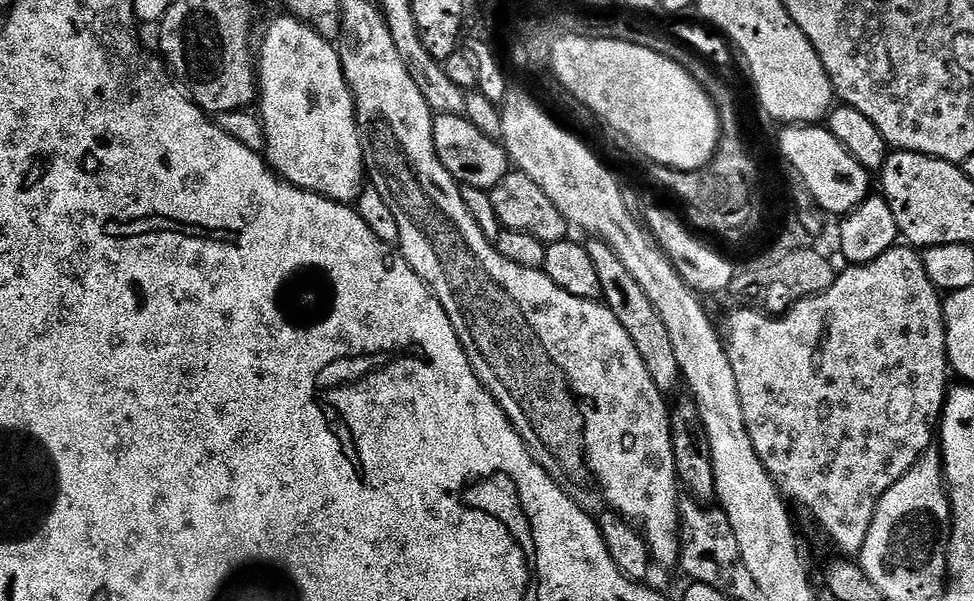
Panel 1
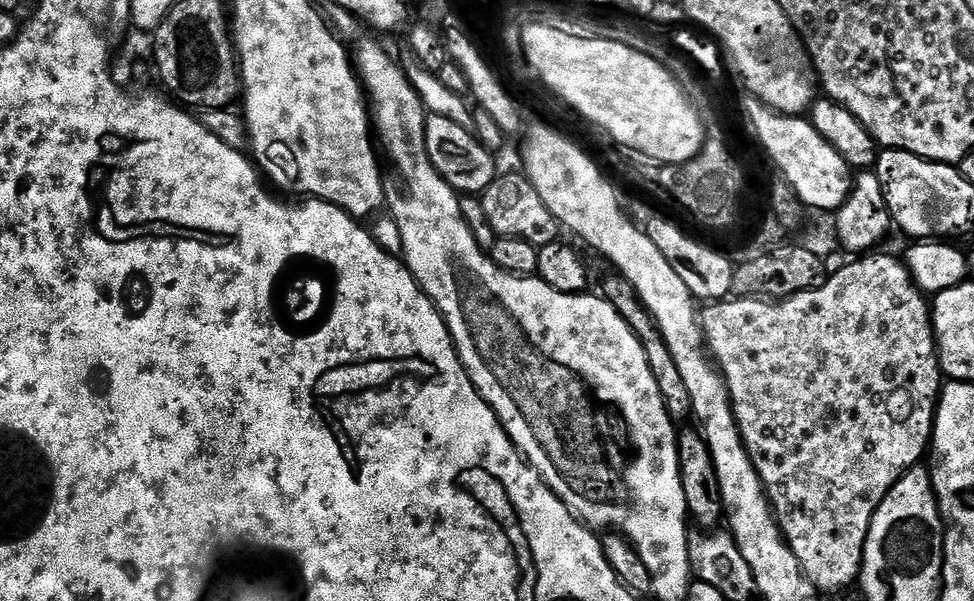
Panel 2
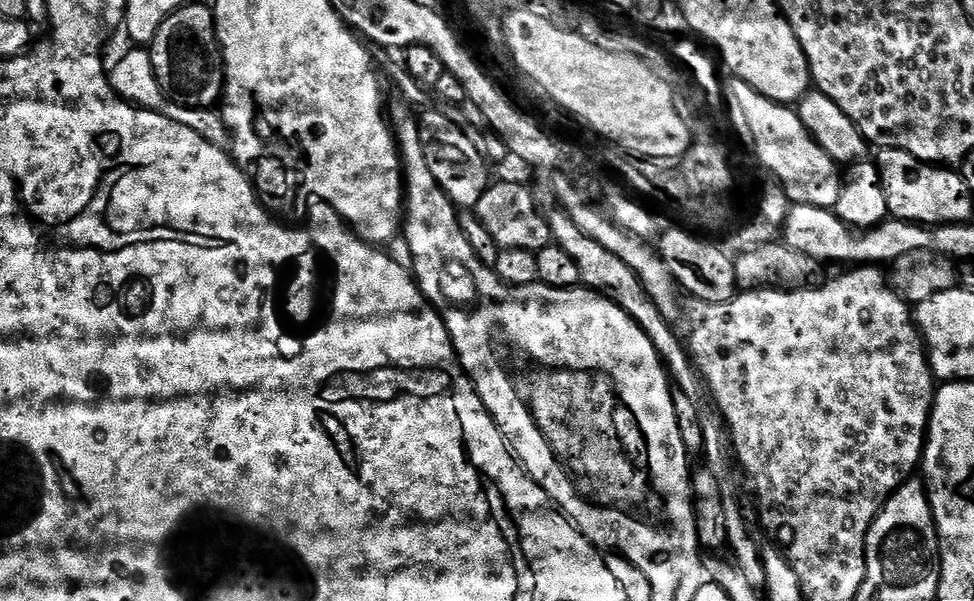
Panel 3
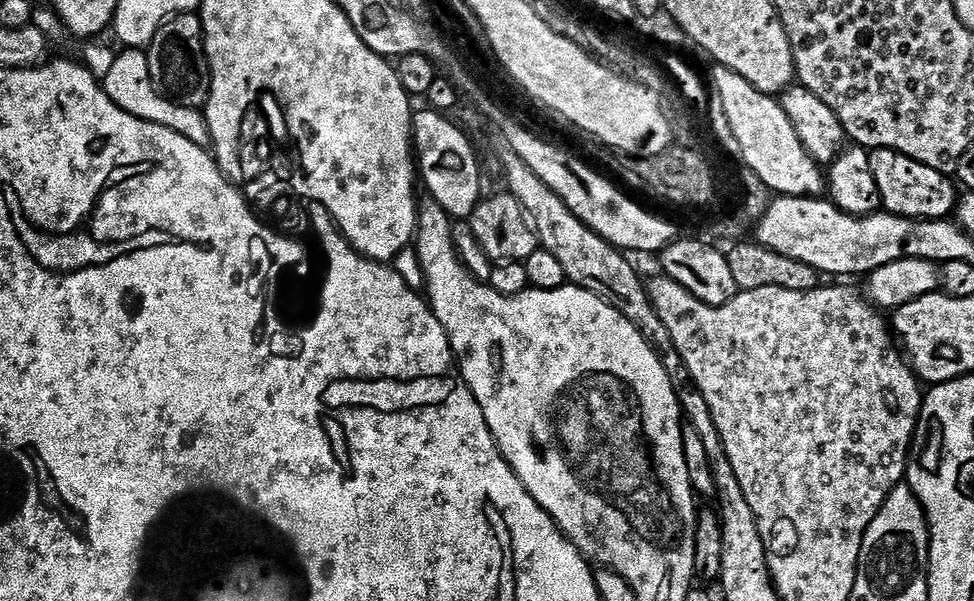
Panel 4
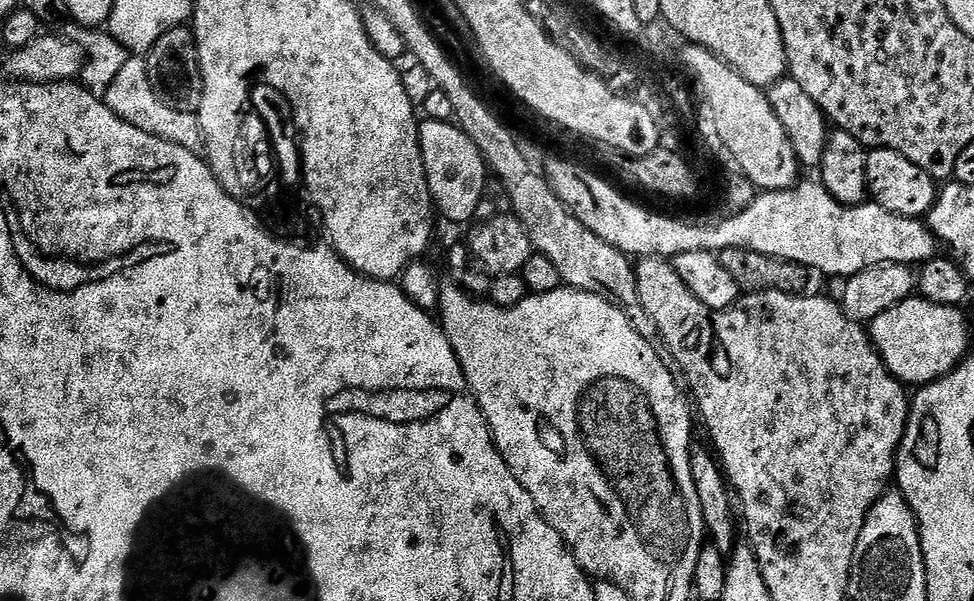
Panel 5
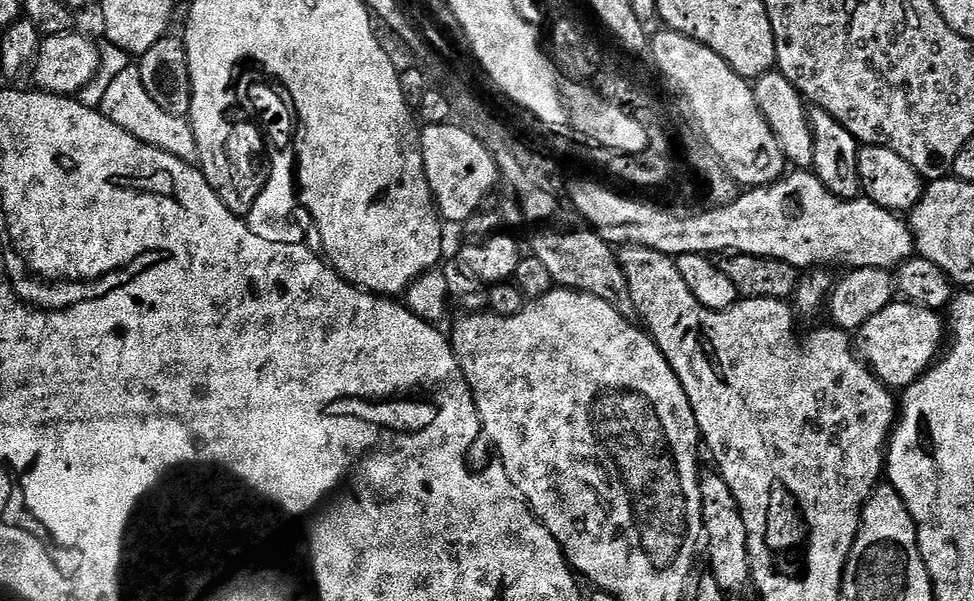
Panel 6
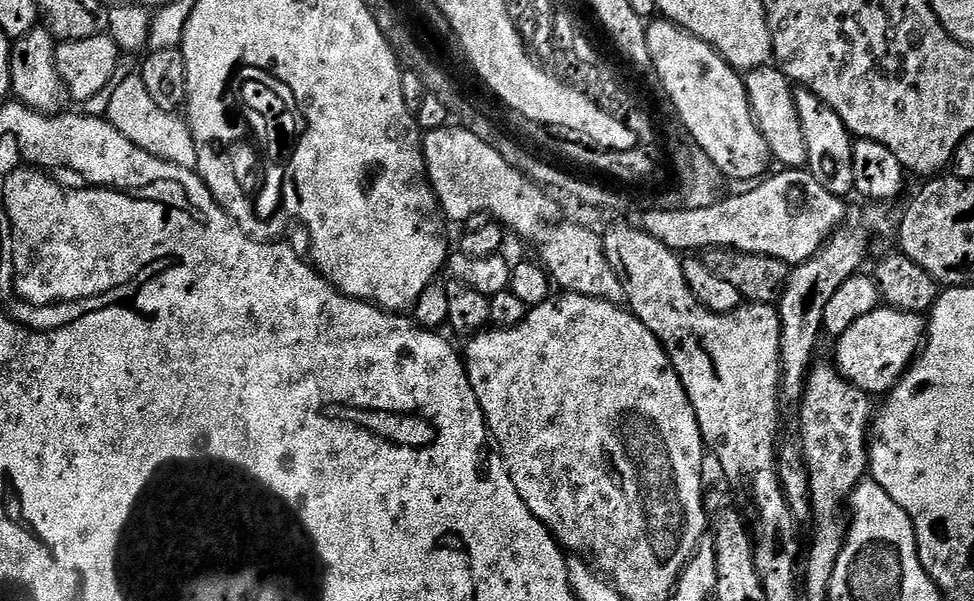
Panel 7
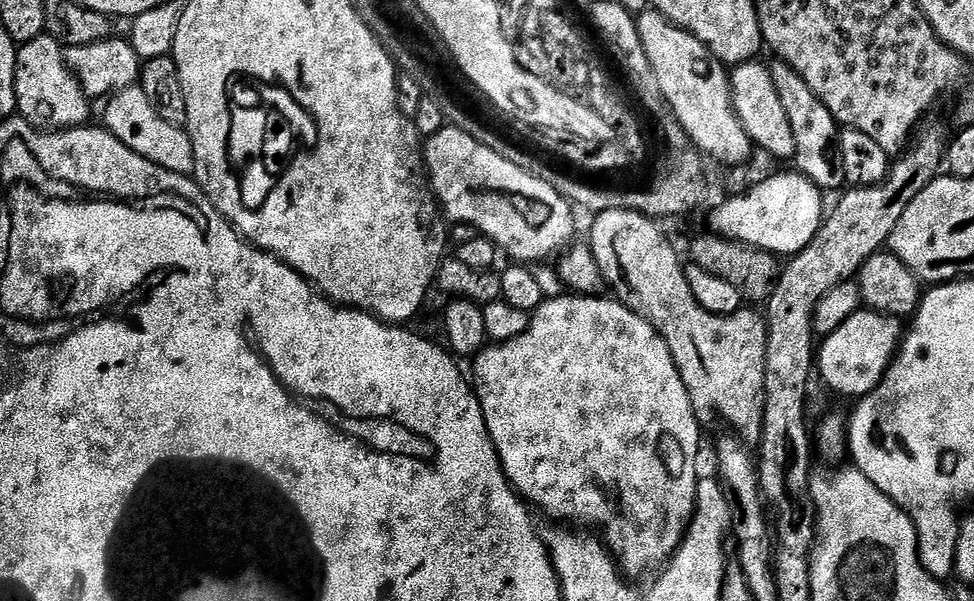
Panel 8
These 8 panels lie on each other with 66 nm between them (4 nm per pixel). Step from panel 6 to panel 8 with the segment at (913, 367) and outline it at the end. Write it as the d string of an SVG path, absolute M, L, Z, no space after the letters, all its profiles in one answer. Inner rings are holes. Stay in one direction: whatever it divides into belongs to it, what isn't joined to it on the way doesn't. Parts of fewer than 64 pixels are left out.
M861 310L850 314L850 318L846 318L846 322L842 322L842 326L838 326L838 330L834 330L834 334L823 337L818 344L818 376L824 379L824 384L832 392L837 392L840 396L852 396L851 398L859 398L870 394L880 385L882 378L886 374L886 370L892 365L892 360L896 353L900 350L900 341L906 335L904 328L899 319L894 316L888 316L886 313L875 312L871 310Z

